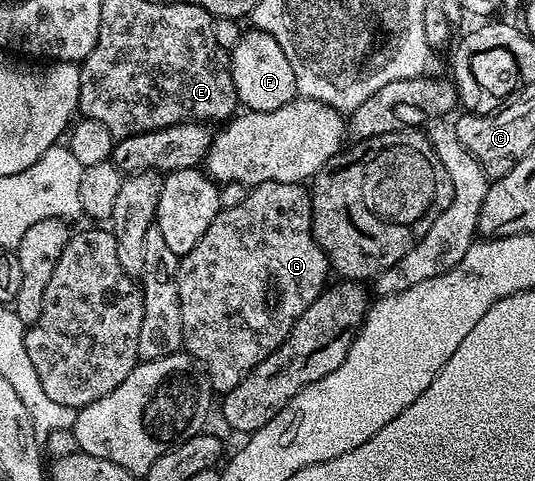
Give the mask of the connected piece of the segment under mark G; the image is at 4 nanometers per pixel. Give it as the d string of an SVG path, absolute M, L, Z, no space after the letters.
M299 182L262 183L249 189L242 204L237 204L234 208L221 209L220 214L214 216L214 224L210 224L202 240L198 240L198 244L194 244L194 248L190 248L190 252L181 257L178 268L178 300L182 304L183 349L196 359L207 374L213 391L233 390L255 366L262 364L262 360L270 356L270 352L274 352L282 345L286 336L290 336L298 316L302 316L302 312L306 312L306 308L310 308L310 304L314 304L314 300L318 300L320 293L329 285L328 274L330 275L328 257L324 254L324 249L316 243L316 237L312 235L312 195L307 185Z

